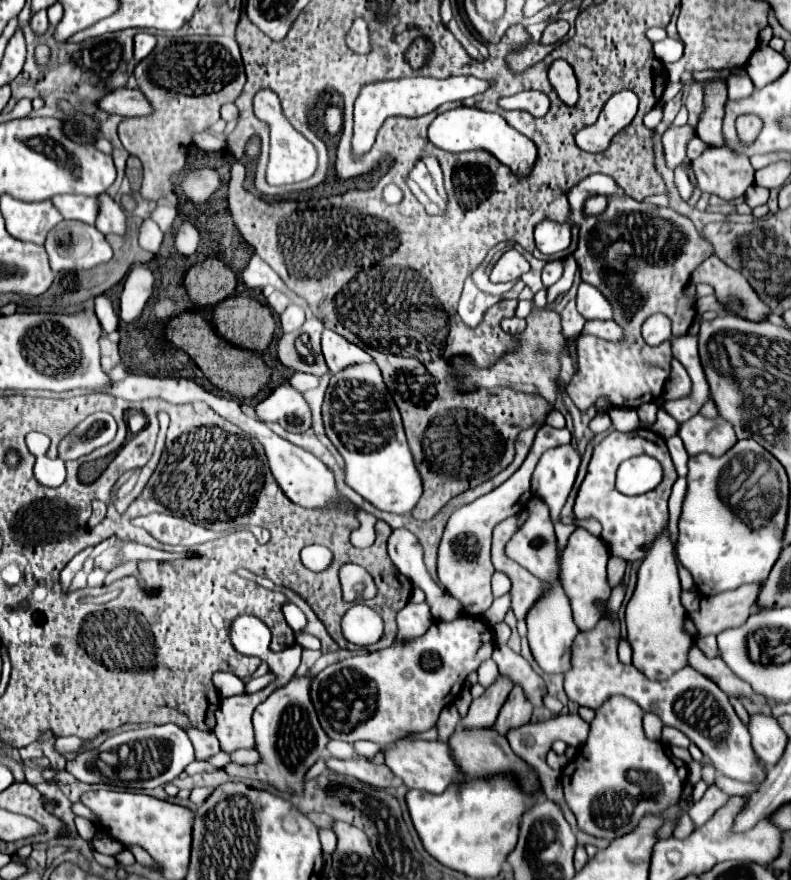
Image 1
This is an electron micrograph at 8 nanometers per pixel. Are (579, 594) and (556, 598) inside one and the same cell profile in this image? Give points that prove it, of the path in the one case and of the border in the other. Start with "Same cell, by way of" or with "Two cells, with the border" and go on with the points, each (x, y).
Two cells, with the border (558, 577), (566, 595), (569, 597), (573, 618), (579, 631)

